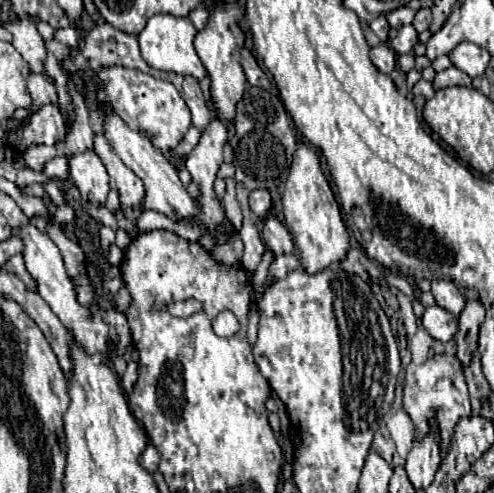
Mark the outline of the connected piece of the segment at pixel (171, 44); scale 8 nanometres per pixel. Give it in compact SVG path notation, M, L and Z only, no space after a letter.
M157 14L157 16L149 18L147 26L137 36L137 40L141 46L141 56L151 68L203 80L207 76L207 72L205 72L199 56L195 54L195 48L193 48L195 34L197 34L197 30L189 18L175 18L169 14Z

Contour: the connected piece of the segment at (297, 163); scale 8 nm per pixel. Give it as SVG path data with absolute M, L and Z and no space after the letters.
M301 144L293 156L289 178L285 182L285 192L281 198L285 226L293 234L295 250L299 254L301 268L307 274L321 272L331 264L339 264L349 250L349 234L343 224L339 204L331 192L329 182L325 180L319 158L311 146Z

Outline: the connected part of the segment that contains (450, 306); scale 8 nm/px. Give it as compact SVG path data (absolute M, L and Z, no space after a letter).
M433 280L431 294L435 296L435 304L445 308L447 312L451 312L455 316L459 316L459 312L463 312L465 296L459 292L459 288L451 280Z

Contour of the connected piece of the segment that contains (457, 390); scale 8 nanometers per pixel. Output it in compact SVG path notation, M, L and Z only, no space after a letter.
M433 356L431 360L423 364L409 364L405 368L405 382L403 382L403 410L409 414L413 422L415 438L421 440L429 432L433 432L431 420L435 418L435 426L439 432L439 448L441 458L447 456L447 444L451 444L451 432L455 432L455 424L463 416L471 416L472 410L469 406L469 394L467 384L463 378L463 366L455 356Z

